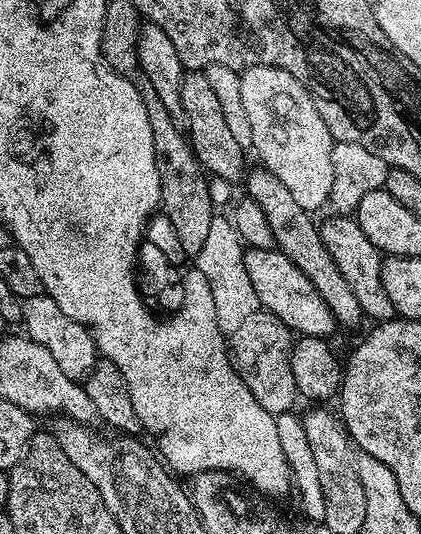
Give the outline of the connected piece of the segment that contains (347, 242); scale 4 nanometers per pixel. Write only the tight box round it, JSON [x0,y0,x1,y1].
[318,216,395,323]

